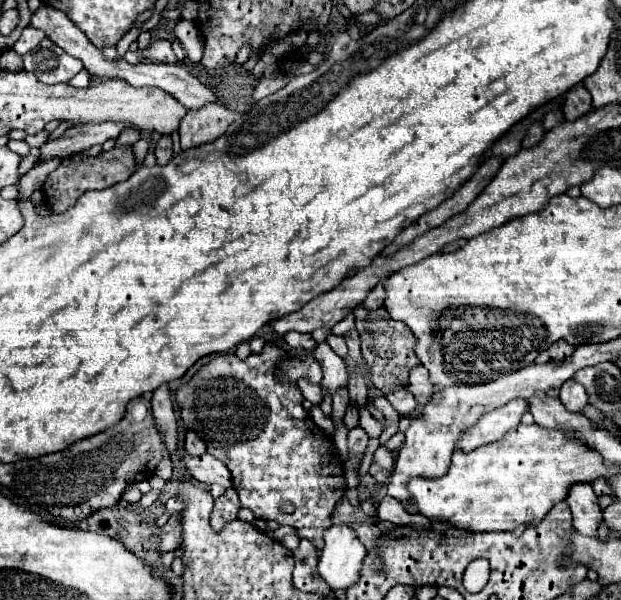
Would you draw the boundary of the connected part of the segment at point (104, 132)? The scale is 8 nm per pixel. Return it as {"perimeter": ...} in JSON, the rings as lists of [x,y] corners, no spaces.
{"perimeter":[[[101,122],[101,124],[79,124],[79,126],[73,126],[73,128],[65,130],[65,134],[61,138],[45,142],[41,146],[41,158],[39,160],[53,158],[53,156],[67,158],[71,154],[87,150],[89,146],[103,144],[109,138],[117,138],[121,134],[121,130],[125,130],[125,128],[133,128],[133,124]]]}

